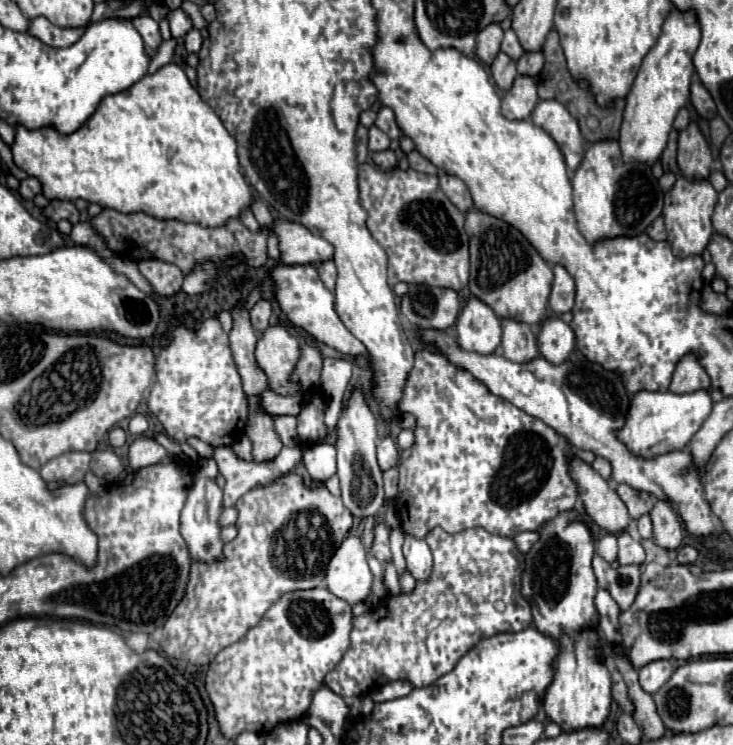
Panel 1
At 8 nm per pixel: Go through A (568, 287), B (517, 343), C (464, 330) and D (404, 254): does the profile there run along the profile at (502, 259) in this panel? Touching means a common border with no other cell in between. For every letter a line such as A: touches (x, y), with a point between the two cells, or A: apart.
A: touches (550, 289)
B: touches (520, 321)
C: touches (486, 305)
D: touches (468, 250)

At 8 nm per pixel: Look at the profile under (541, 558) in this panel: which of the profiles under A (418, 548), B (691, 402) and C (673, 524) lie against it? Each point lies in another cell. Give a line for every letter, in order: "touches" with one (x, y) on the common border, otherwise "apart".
A: apart
B: apart
C: apart

